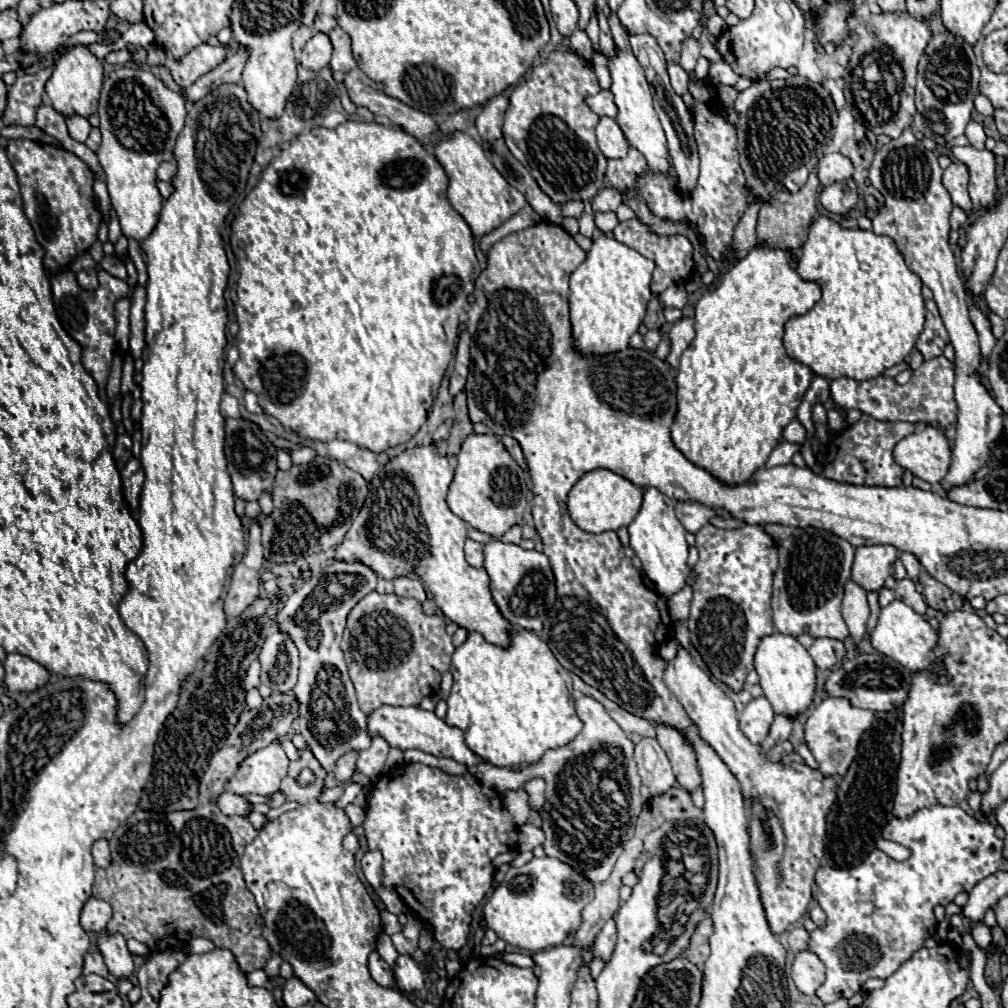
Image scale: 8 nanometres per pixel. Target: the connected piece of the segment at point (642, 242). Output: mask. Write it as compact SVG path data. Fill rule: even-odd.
M638 218L628 220L628 222L620 222L614 228L614 238L630 248L634 248L636 252L640 252L642 256L650 258L656 262L654 268L654 278L652 278L652 292L664 292L668 286L672 284L680 284L680 282L688 282L692 276L692 244L684 238L684 236L670 236L670 238L662 238L652 234L644 224L638 222Z

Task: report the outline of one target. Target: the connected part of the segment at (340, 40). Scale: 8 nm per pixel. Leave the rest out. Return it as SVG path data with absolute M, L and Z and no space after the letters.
M334 28L328 36L330 36L332 46L334 46L330 68L336 72L342 72L342 74L356 68L356 60L352 56L350 36L342 28Z

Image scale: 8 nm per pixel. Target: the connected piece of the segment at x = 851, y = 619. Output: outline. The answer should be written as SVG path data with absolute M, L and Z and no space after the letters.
M848 580L844 586L844 600L842 600L842 618L846 620L846 626L850 628L850 636L860 642L860 638L866 632L866 620L870 616L870 608L866 602L866 590L856 584L854 580Z

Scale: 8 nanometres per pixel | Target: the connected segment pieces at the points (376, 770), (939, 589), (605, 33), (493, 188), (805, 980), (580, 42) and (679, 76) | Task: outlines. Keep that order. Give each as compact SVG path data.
M374 738L372 740L372 746L368 750L364 750L364 752L360 752L360 758L358 758L358 764L356 764L358 766L358 772L368 774L368 778L372 782L378 780L378 776L384 770L384 762L386 762L388 750L390 750L390 746L386 744L386 740Z
M926 570L920 572L918 582L922 584L922 594L924 594L924 600L926 600L926 604L928 604L930 608L942 610L942 612L962 610L962 606L964 606L966 600L954 596L952 590L948 590L948 588L942 586L938 580L934 580Z
M598 12L598 20L600 20L600 48L602 48L602 52L610 54L610 52L614 52L616 46L614 46L614 40L612 40L612 36L610 36L610 28L608 28L606 14Z
M454 132L454 136L440 140L432 148L432 152L450 178L448 184L450 204L466 220L476 238L490 234L526 206L526 198L506 182L506 178L494 168L492 160L486 156L484 148L472 136L464 132Z
M802 950L796 954L794 964L792 964L792 980L800 992L814 994L816 988L824 980L824 970L826 970L824 964L814 952Z
M576 30L572 36L570 36L570 48L580 56L580 58L584 58L586 62L588 60L592 60L592 56L594 56L594 46L592 46L592 42L590 42L590 38L588 38L588 34L584 32L584 30Z
M668 62L668 74L670 74L672 88L676 90L676 94L682 96L686 92L686 88L688 88L688 74L686 74L686 70L678 62Z

